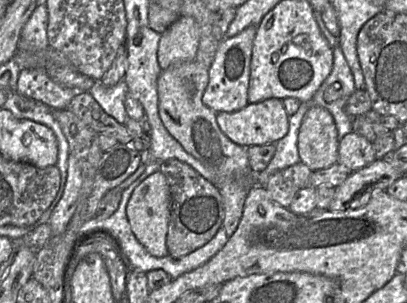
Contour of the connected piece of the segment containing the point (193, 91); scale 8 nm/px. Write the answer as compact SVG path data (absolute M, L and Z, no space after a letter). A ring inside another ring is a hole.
M196 60L177 62L162 70L157 80L159 116L166 130L184 150L218 175L224 209L222 227L230 237L238 227L248 189L252 185L244 185L237 177L247 174L251 168L247 148L234 143L221 131L216 122L216 112L202 102L208 81L209 68Z

